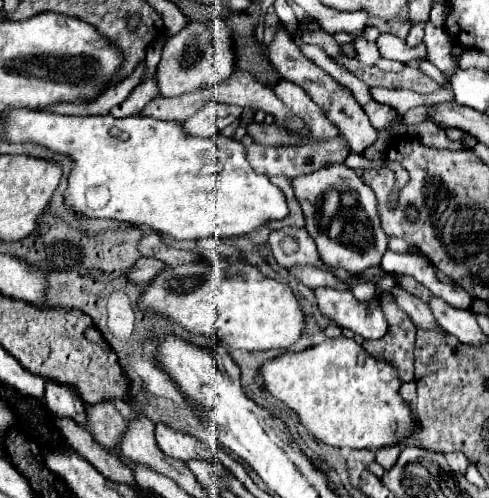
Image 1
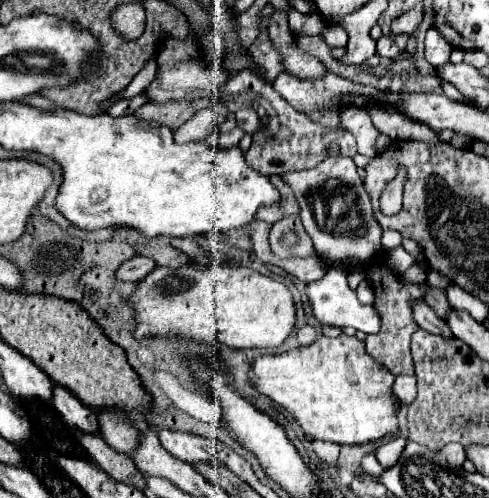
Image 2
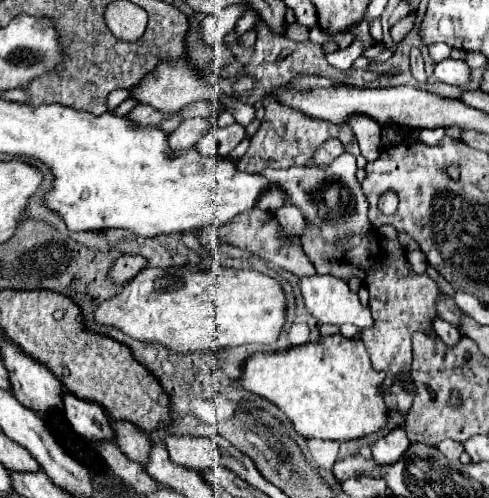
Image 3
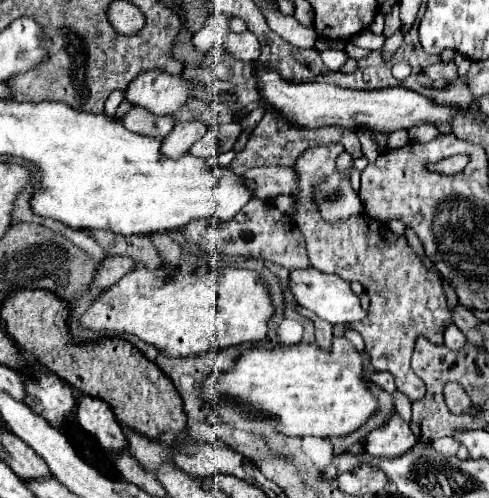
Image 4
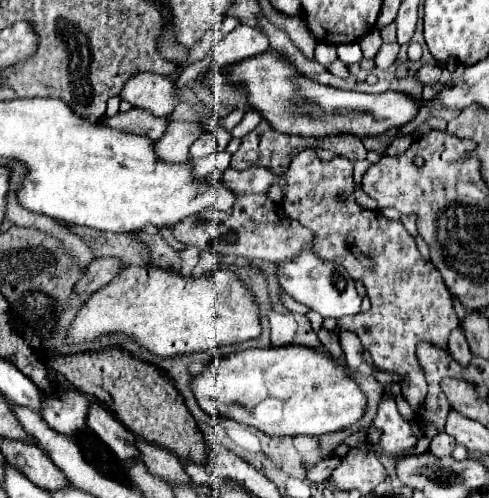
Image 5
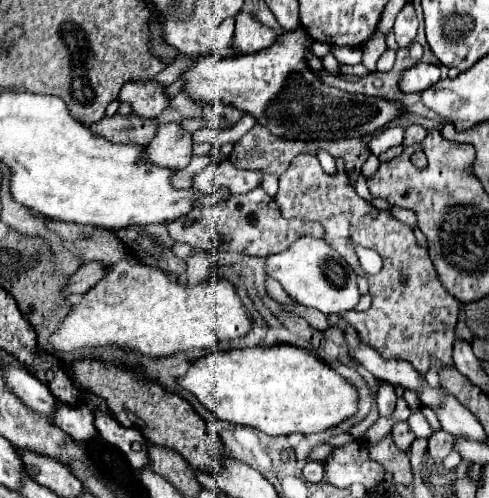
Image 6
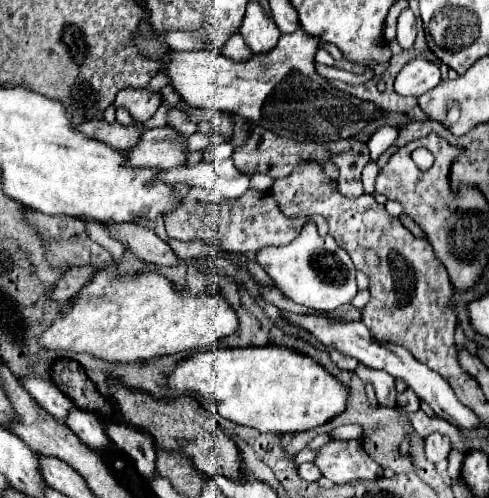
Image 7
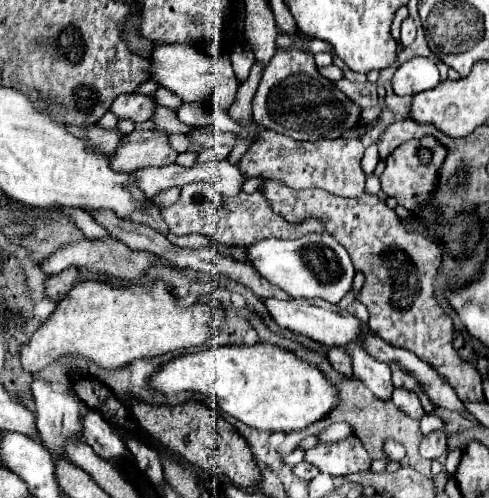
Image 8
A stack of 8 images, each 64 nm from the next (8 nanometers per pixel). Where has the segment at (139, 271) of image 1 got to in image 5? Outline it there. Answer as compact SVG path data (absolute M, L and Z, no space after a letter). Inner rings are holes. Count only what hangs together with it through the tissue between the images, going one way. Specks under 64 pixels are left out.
M96 258L88 268L86 268L86 276L80 278L80 282L76 284L80 294L92 294L98 292L100 288L104 288L108 282L112 282L116 278L116 274L120 274L120 268L124 268L124 264L118 258Z

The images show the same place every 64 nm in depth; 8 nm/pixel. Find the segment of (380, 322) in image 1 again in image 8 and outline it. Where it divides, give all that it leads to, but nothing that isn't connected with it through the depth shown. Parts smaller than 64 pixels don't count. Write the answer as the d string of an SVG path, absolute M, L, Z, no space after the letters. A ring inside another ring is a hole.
M308 232L296 240L276 240L268 238L256 242L248 248L248 254L254 262L254 268L260 276L264 276L270 284L282 288L292 298L320 298L330 304L338 304L352 290L354 282L354 264L348 252L328 234Z

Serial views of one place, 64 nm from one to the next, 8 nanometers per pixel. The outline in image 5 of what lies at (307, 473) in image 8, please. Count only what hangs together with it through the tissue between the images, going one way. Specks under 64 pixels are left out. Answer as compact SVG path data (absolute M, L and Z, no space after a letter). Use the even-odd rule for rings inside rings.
M332 456L332 458L320 460L316 466L312 466L308 470L308 480L310 482L326 482L332 476L334 468L340 464L340 460L344 460L344 458L342 456Z

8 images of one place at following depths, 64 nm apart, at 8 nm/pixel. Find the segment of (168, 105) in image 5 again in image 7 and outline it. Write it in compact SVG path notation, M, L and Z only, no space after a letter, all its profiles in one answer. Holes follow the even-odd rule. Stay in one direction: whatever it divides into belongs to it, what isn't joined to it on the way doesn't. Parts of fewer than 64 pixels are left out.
M124 88L124 92L118 92L114 106L124 106L136 122L146 122L162 106L162 96L148 88Z

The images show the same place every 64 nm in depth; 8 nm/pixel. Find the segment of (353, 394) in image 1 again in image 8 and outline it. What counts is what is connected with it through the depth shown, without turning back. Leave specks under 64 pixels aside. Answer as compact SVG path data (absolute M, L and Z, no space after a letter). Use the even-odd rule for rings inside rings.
M260 342L254 346L218 346L218 348L208 348L202 352L174 358L154 374L154 378L150 380L150 386L168 396L184 390L212 396L226 414L234 416L236 420L260 432L304 430L316 420L322 420L324 416L328 416L328 412L332 412L332 408L336 406L336 388L328 384L326 376L322 376L318 368L312 368L312 364L308 364L306 360L300 360L290 350L284 350L280 346L266 344L266 342Z

